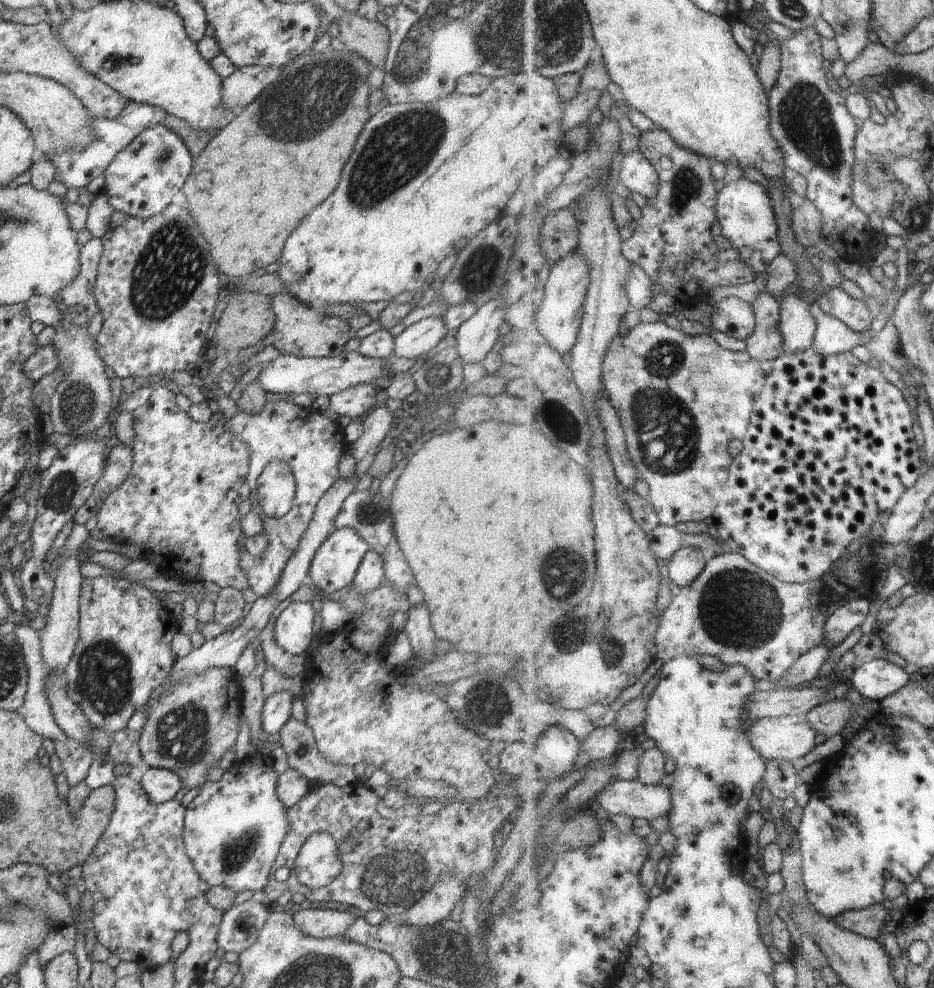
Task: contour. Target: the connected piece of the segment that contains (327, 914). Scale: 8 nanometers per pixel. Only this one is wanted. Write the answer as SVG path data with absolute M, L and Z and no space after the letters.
M301 909L293 915L296 927L307 936L322 939L342 937L357 920L350 912L338 910Z

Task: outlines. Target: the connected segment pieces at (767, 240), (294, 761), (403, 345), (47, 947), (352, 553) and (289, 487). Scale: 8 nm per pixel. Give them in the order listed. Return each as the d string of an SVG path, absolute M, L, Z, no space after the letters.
M745 178L725 186L719 192L718 217L723 235L737 249L742 260L757 275L766 274L769 267L783 254L780 228L773 202L775 197L766 190L764 183Z
M291 717L279 733L279 742L286 752L289 768L302 774L311 784L348 787L348 784L359 780L353 766L334 764L320 754L313 731L305 722Z
M440 317L420 320L396 336L393 355L408 359L430 357L438 350L440 341L446 338L448 331Z
M71 920L66 930L50 930L44 943L37 949L37 956L42 967L46 967L55 957L63 953L74 953L76 948L77 928Z
M350 528L335 529L328 539L318 548L309 571L310 586L323 596L332 595L354 581L359 565L369 552L369 545Z
M274 460L257 478L257 502L271 518L284 517L294 504L296 484L288 464Z

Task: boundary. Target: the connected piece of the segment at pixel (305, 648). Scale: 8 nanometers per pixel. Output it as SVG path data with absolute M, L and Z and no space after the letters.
M292 602L276 620L276 645L296 659L305 657L315 640L313 628L316 614L309 602Z

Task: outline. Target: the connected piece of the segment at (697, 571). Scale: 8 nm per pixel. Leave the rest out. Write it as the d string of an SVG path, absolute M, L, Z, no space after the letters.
M684 547L678 550L668 563L671 580L681 588L694 584L707 569L704 552L699 548Z

